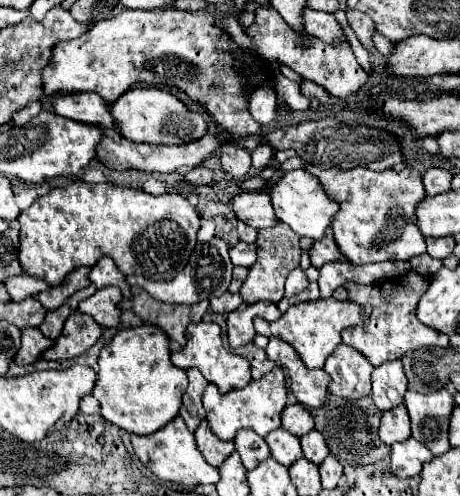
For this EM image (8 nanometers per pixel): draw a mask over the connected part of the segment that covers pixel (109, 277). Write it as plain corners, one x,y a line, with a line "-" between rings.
102,257
90,271
90,281
96,287
106,287
106,285
114,285
122,291
124,297
130,297
130,285
126,283
126,277
122,275
122,271
116,267
116,263
110,257

